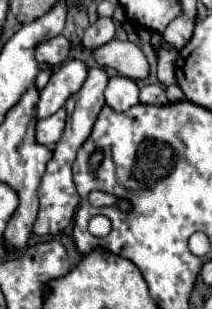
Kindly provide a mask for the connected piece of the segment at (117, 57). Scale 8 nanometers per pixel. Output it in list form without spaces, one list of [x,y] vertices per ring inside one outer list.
[[[110,40],[104,46],[98,46],[92,50],[94,60],[104,68],[114,68],[122,76],[138,80],[148,76],[148,62],[142,50],[132,42],[120,42]]]

